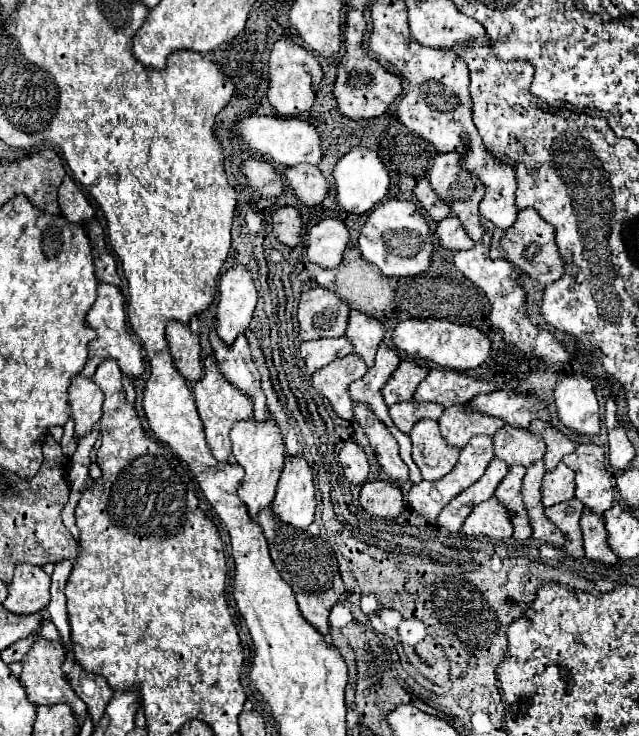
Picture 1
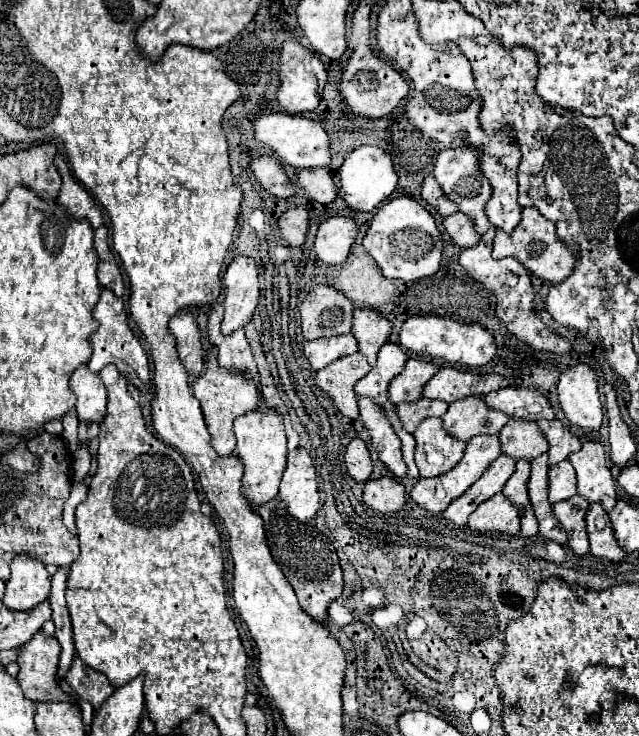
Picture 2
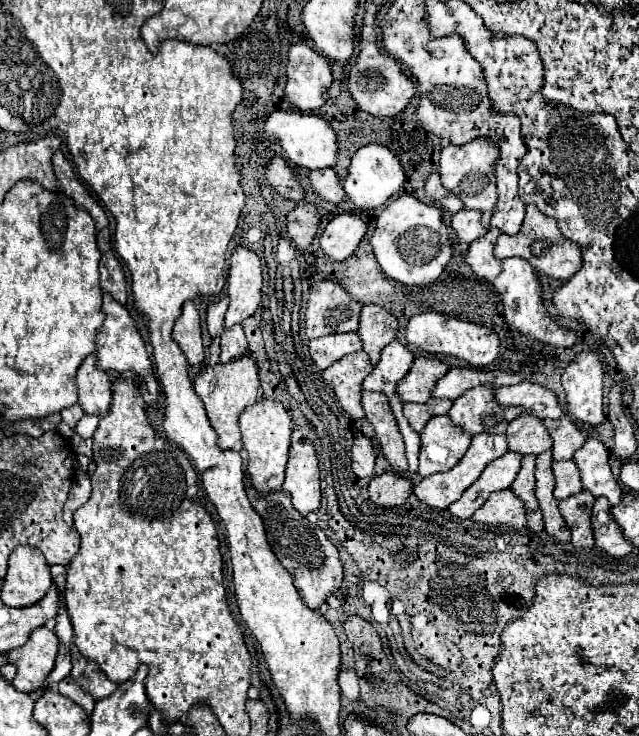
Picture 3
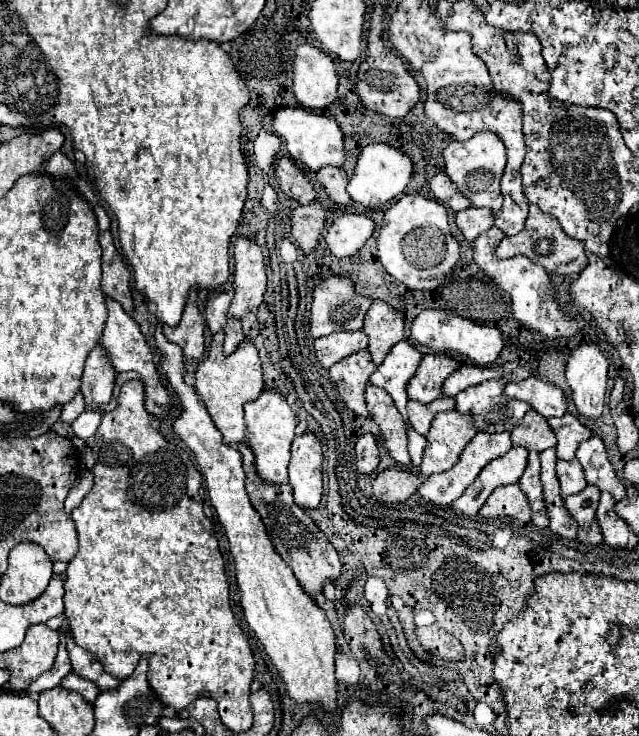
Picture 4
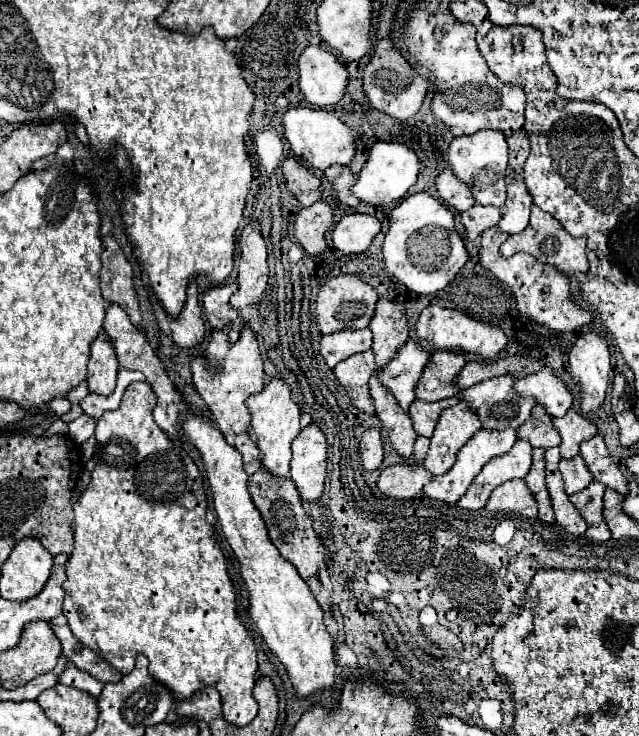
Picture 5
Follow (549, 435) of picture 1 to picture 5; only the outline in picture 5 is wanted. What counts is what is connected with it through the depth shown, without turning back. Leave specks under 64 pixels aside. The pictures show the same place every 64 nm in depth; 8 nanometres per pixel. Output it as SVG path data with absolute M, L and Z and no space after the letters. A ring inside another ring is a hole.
M568 410L566 416L554 418L552 422L554 422L554 428L558 430L558 434L562 436L560 456L566 458L566 460L570 460L578 454L580 442L590 440L592 436L596 436L596 426L592 422L588 422L576 410Z

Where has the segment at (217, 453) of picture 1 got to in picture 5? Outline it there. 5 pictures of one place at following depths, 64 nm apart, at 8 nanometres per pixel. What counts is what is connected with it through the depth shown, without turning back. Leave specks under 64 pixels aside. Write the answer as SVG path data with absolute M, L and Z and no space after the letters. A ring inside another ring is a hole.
M244 328L240 334L240 340L234 346L230 346L226 330L218 330L218 332L212 330L204 350L198 350L198 354L194 354L190 368L192 368L192 380L196 386L196 392L208 404L220 432L224 436L244 434L250 426L246 398L264 388L262 358L258 352L258 342L254 332L250 328Z

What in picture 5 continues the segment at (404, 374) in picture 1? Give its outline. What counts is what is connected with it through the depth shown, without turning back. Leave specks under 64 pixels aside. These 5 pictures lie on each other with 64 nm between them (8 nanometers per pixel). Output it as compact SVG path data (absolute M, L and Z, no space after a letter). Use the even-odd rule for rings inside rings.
M434 352L416 384L416 398L424 402L436 402L444 400L446 396L454 396L460 390L454 388L452 380L466 364L466 358L462 354L454 352Z

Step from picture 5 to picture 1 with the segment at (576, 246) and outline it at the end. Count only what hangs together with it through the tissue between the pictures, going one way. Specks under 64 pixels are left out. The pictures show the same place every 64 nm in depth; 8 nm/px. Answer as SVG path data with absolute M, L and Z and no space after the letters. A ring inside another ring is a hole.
M534 208L520 210L514 226L506 228L506 230L492 226L488 220L482 220L482 226L486 232L492 234L492 246L490 246L492 258L506 258L522 274L528 274L532 280L538 280L542 286L546 286L562 276L564 262L560 260L558 250L556 250L554 226L548 224L546 220L542 220Z

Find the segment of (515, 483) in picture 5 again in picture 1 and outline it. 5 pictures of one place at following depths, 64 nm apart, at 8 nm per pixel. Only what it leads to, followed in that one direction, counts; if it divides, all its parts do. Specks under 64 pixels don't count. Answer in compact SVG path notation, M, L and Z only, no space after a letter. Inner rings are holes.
M496 498L474 506L460 532L468 538L486 536L490 540L504 540L512 536L510 518L506 518L506 510L502 510L502 504Z

